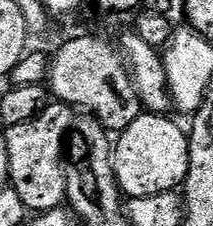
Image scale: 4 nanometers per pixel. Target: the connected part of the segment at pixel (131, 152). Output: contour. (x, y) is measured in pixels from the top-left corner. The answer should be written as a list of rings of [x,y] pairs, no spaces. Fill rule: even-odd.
[[[144,113],[113,140],[112,158],[118,190],[126,199],[152,197],[155,193],[178,191],[185,184],[190,160],[187,132],[166,115]]]

